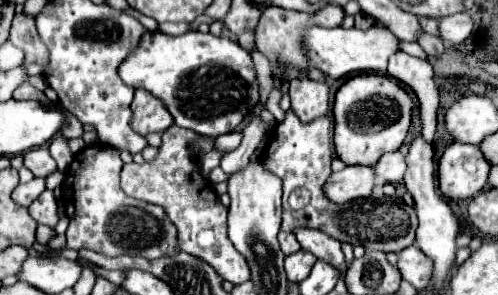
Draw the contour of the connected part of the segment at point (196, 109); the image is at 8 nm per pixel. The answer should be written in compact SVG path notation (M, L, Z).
M158 31L146 33L136 53L120 65L120 77L134 89L144 87L162 99L174 123L204 137L220 137L234 131L260 103L260 85L250 53L226 37L188 31L180 37Z

